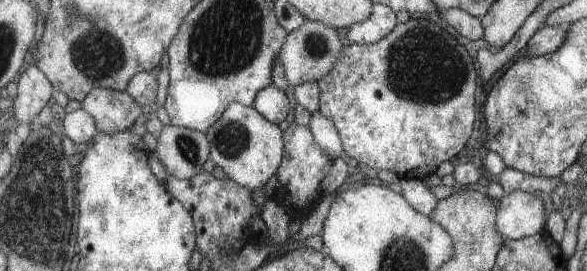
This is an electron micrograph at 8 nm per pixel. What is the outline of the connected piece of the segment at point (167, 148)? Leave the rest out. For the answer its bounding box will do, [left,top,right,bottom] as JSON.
[152,124,209,179]

